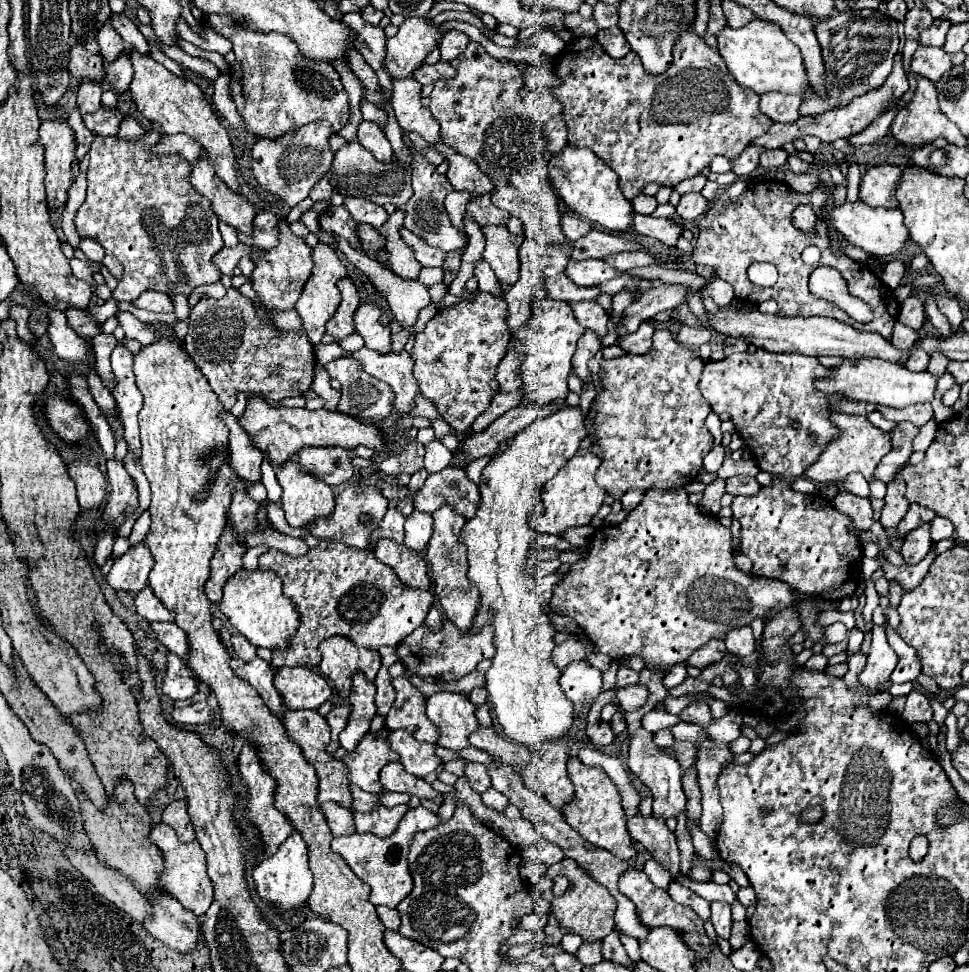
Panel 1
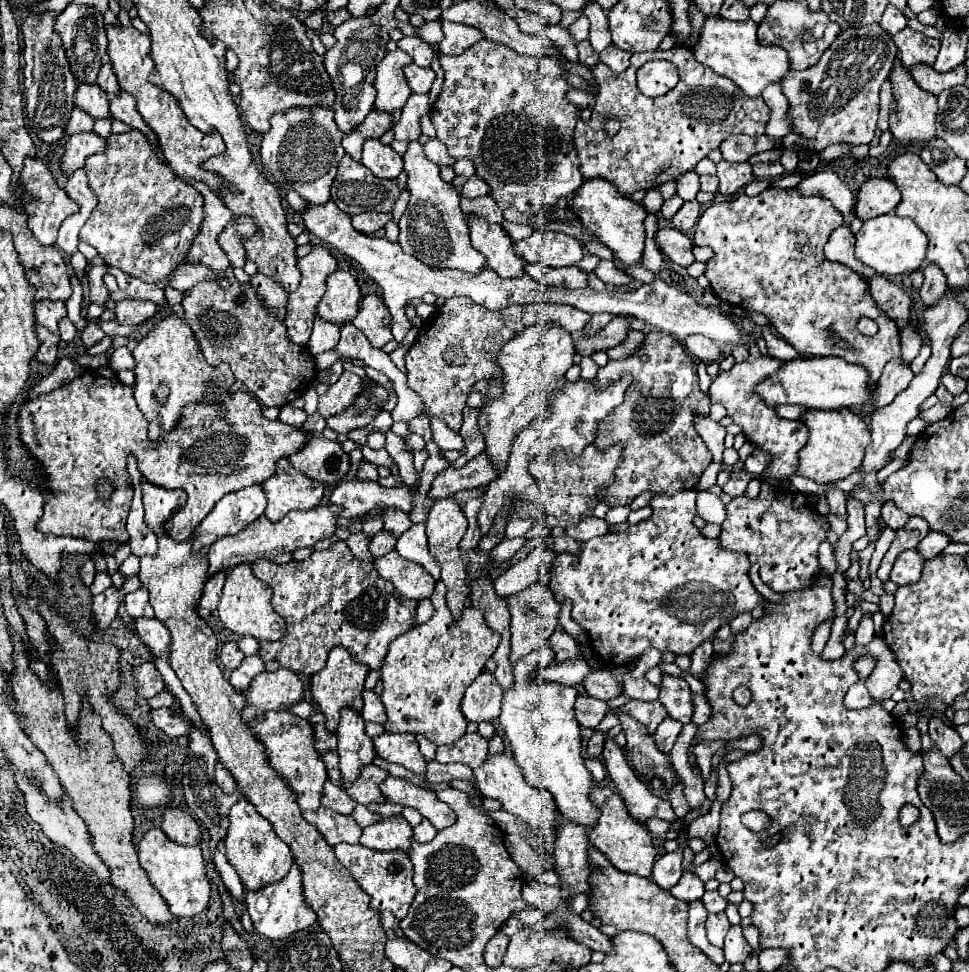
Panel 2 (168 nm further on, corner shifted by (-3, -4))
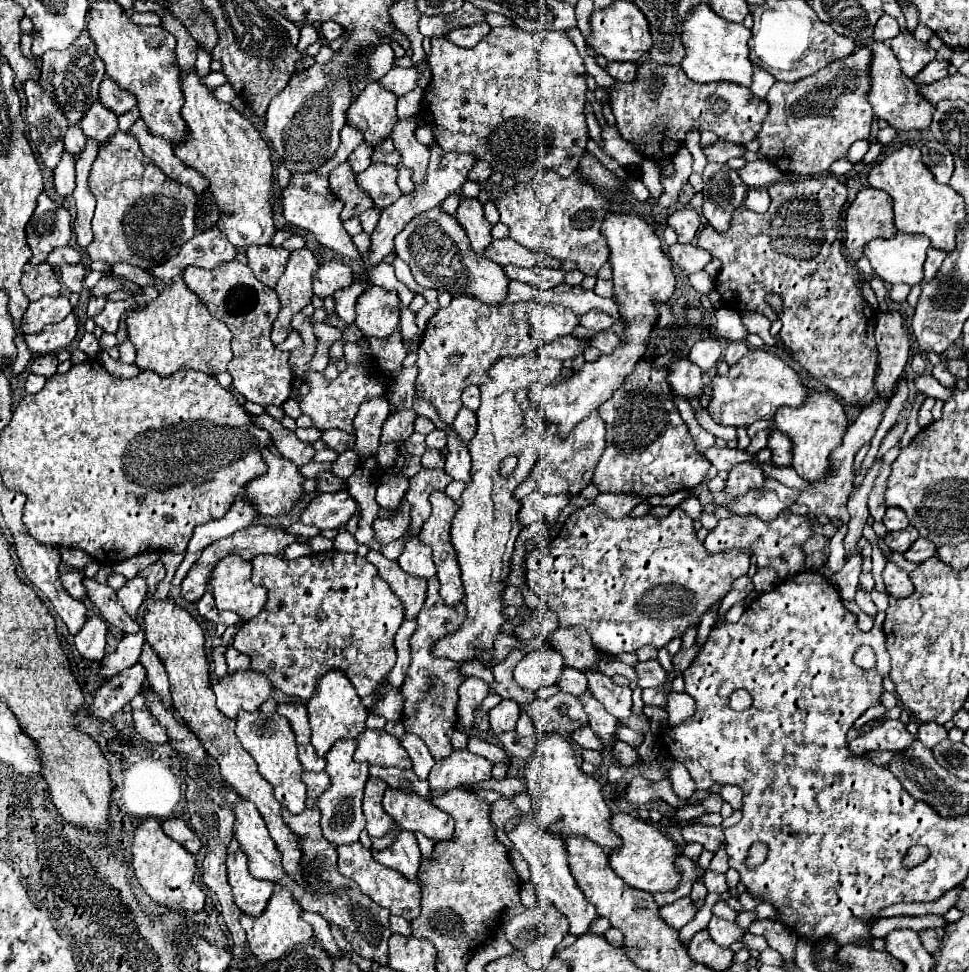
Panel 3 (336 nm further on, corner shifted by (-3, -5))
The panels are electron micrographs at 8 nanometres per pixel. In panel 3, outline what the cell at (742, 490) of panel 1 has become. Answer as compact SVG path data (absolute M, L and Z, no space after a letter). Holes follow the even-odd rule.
M741 463L729 471L723 491L731 493L731 497L735 497L735 495L743 495L751 489L759 489L759 485L763 485L763 481L767 481L767 477L761 471L761 467Z

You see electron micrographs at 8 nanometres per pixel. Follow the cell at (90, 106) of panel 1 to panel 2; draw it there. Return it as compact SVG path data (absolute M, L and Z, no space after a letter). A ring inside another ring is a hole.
M75 108L75 110L73 110L73 116L71 116L69 124L67 124L67 132L69 132L69 134L91 132L91 130L93 130L93 122L95 122L95 120L93 120L87 112L83 112L81 108Z

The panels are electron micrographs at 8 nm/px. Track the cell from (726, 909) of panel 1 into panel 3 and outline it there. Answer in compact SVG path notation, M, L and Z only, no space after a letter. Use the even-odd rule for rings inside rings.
M711 917L709 925L707 925L707 931L711 935L711 939L721 945L721 947L729 947L731 943L739 941L741 935L743 935L743 929L737 927L737 923L729 923L725 919L719 919L719 917Z

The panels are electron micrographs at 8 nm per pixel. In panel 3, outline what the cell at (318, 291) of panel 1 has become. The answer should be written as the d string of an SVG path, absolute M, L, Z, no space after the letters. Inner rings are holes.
M307 247L291 253L285 273L279 277L275 287L275 293L281 301L281 313L273 323L273 333L271 333L271 341L275 341L275 345L281 345L287 339L287 335L293 331L291 317L311 303L313 297L311 277L315 269L319 269L319 265L321 265L319 259Z

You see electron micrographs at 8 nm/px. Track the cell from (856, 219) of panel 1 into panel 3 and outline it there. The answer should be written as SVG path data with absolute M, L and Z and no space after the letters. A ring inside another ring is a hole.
M895 233L889 239L875 239L863 247L875 275L885 283L915 285L923 279L923 263L929 241L923 235Z

